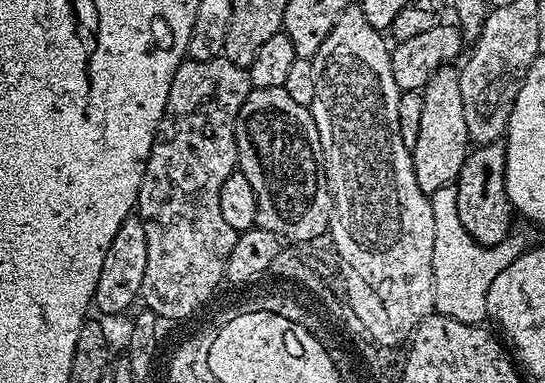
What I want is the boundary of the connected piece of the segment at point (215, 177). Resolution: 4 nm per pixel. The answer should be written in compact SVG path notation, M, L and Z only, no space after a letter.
M225 55L203 61L184 60L180 63L180 67L172 79L172 87L168 91L168 103L164 107L164 115L160 119L152 143L152 151L148 155L148 163L144 171L144 179L140 183L136 206L137 216L141 217L144 223L144 235L148 235L148 267L144 267L144 283L142 284L140 301L156 317L163 317L173 323L179 323L183 320L183 314L197 314L201 305L217 291L218 284L223 284L228 259L232 255L232 247L236 247L239 233L225 221L224 214L220 211L220 187L224 187L224 179L228 179L228 175L232 175L238 169L238 148L234 134L236 115L240 111L244 99L248 99L251 88L249 72L243 66L229 61Z

